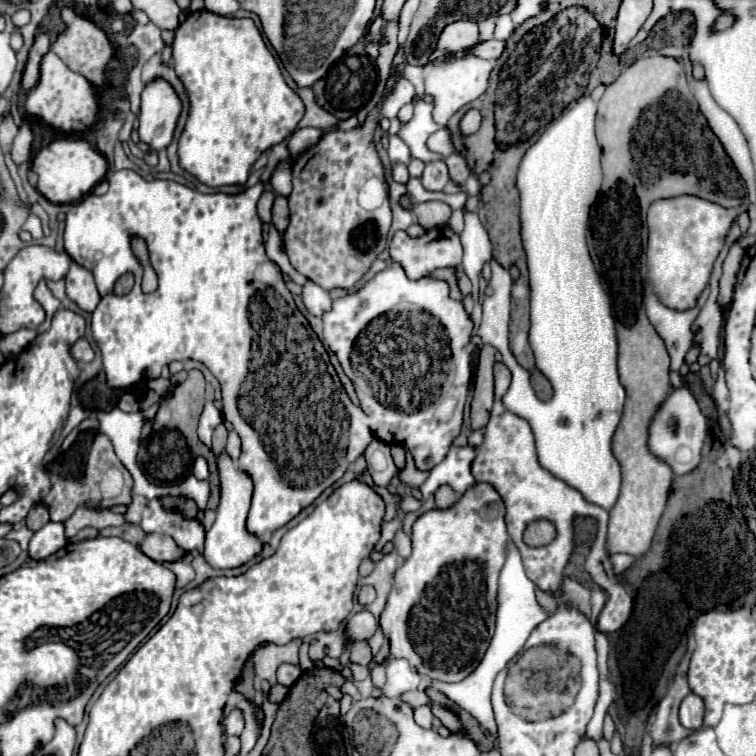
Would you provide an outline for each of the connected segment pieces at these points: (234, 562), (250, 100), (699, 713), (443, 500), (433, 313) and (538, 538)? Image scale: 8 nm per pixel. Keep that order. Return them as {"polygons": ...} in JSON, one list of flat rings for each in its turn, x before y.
{"polygons":[[[229,453,219,455,219,477,221,477,221,501,217,507,217,519,205,535,205,561,215,569,235,569,251,561,263,551,263,541,247,531,247,515,253,497,253,481,247,471,241,471]],[[205,9,189,13,187,21,175,29,173,65,179,79,185,83,191,101,189,119,179,139,179,163,205,185,221,187,245,183,255,159,271,145,281,143,287,135,291,135,305,113,303,101,285,83,283,73,267,49,261,31,249,17,223,17]],[[689,693,679,707,681,725,687,729,699,729,703,725,703,711,705,711,703,699,695,693]],[[441,485,441,487,435,491,435,503,437,503,439,509,451,507,455,501,457,501,457,493,455,493,449,485]],[[391,263,389,269,377,273,361,291,333,301,331,311,327,311,323,315,323,339,327,341,331,351,337,355,345,375,353,381,357,397,361,401,361,409,369,415,369,427,371,427,373,435,387,445,403,445,407,451,411,451,411,455,415,459,415,467,419,471,431,471,435,465,439,465,447,457,449,447,453,445,455,437,461,433,463,405,465,405,465,397,467,397,473,378,472,355,468,353,469,348,467,348,471,342,471,331,473,331,473,323,471,323,469,315,465,313,463,303,453,301,449,297,449,285,445,281,435,281,431,277,425,277,419,281,409,281,405,271,401,271,401,265,397,265,397,263]],[[533,521,525,529,525,543,529,547,541,547,555,539,555,527,549,521]]]}

